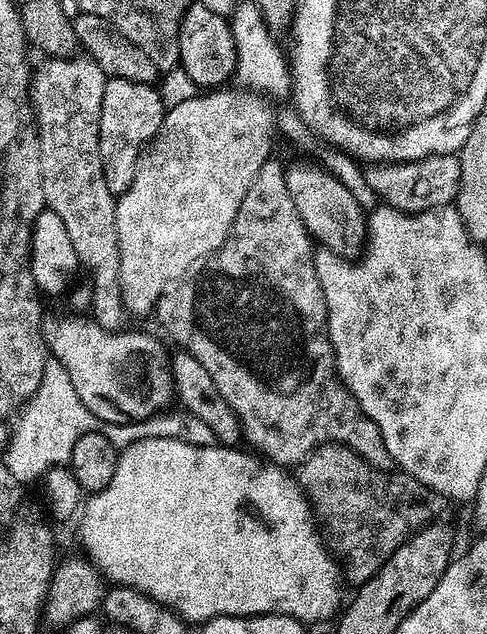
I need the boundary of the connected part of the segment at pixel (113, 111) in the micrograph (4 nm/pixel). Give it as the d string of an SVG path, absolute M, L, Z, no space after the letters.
M109 78L104 84L100 152L102 173L106 173L106 185L110 185L110 193L114 196L118 197L134 181L136 169L148 144L155 139L164 123L166 103L160 100L156 89L150 83L135 83L125 79Z

